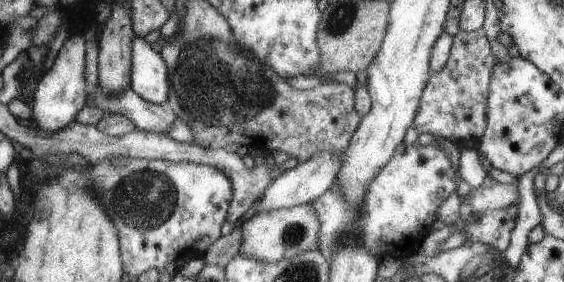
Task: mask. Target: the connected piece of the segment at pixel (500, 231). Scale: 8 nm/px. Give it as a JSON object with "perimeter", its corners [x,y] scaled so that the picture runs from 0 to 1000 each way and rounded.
{"perimeter":[[[908,730],[833,755],[830,787],[816,819],[826,830],[819,876],[830,879],[851,858],[872,887],[892,894],[913,801],[915,766],[917,741]]]}

